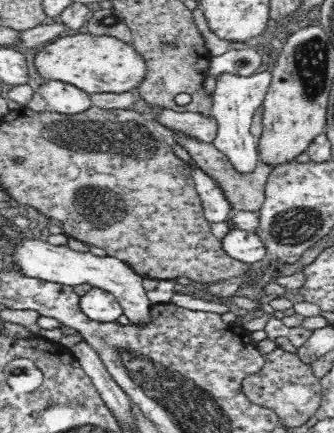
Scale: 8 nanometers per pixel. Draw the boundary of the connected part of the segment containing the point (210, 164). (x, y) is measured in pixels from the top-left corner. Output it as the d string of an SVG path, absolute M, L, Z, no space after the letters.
M157 117L150 118L154 120L162 131L170 132L172 140L176 144L182 146L188 154L190 154L191 160L196 162L198 168L203 169L208 175L212 176L212 179L215 179L224 190L225 196L229 199L229 202L232 204L232 211L250 211L258 212L262 203L264 203L264 185L266 185L266 177L270 174L275 165L270 165L270 163L264 163L264 161L259 161L257 163L256 169L249 174L239 174L234 171L234 168L230 166L228 158L219 150L214 147L213 143L204 143L198 141L194 137L190 137L182 133L181 131L173 131L169 127L163 127Z

